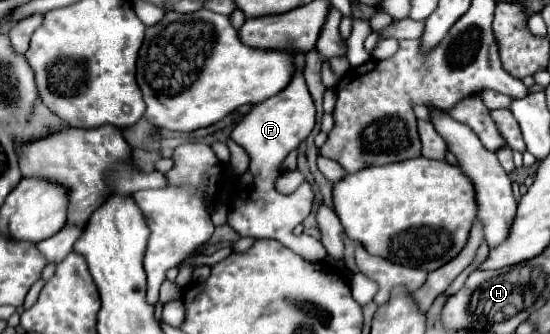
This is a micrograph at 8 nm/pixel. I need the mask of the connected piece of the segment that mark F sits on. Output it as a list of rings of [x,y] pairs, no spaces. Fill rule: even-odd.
[[[297,54],[295,64],[297,64],[297,70],[289,86],[279,94],[253,104],[253,108],[241,118],[241,122],[231,132],[231,138],[249,154],[251,162],[247,172],[239,176],[240,190],[245,194],[232,198],[231,210],[227,212],[227,224],[239,236],[273,238],[273,240],[279,240],[283,246],[291,248],[295,254],[303,256],[305,260],[325,260],[327,252],[320,240],[304,233],[293,234],[293,228],[301,224],[313,208],[315,194],[311,184],[303,184],[293,194],[287,194],[287,196],[275,190],[275,180],[281,174],[279,172],[281,162],[287,158],[287,154],[293,148],[297,148],[311,134],[315,126],[315,104],[309,96],[303,70],[301,70],[305,66],[305,54]]]

